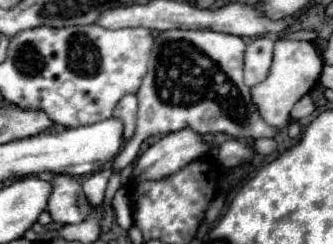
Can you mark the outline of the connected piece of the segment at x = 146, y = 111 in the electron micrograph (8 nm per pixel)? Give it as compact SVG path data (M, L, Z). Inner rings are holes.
M164 30L154 38L152 54L148 62L148 72L138 88L138 128L136 134L126 140L122 152L112 162L112 172L122 172L130 166L140 150L140 144L152 134L170 134L182 128L192 128L200 134L216 134L224 132L234 138L258 140L258 138L274 138L278 136L278 128L270 128L258 108L252 102L250 88L242 82L242 66L244 66L244 50L246 42L240 36L230 36L214 30Z

